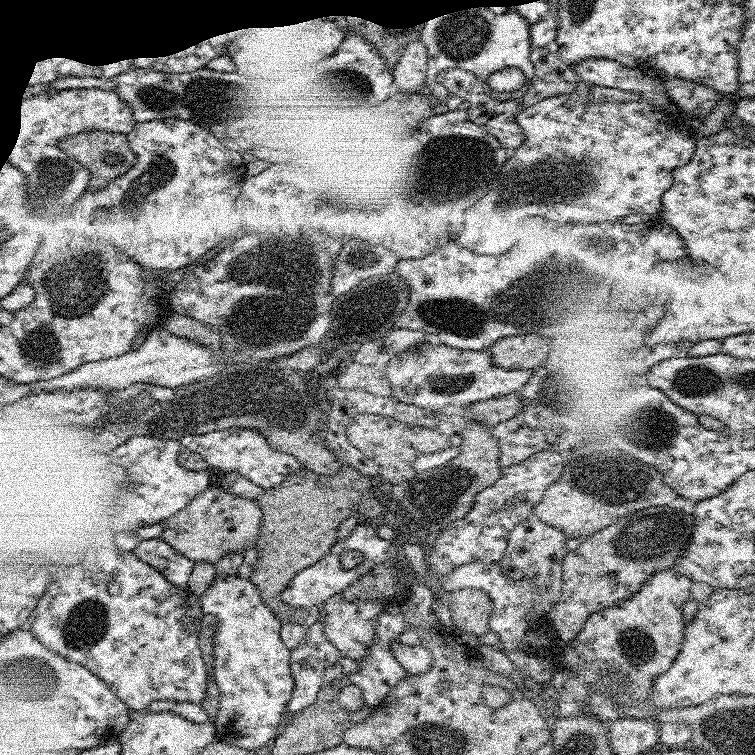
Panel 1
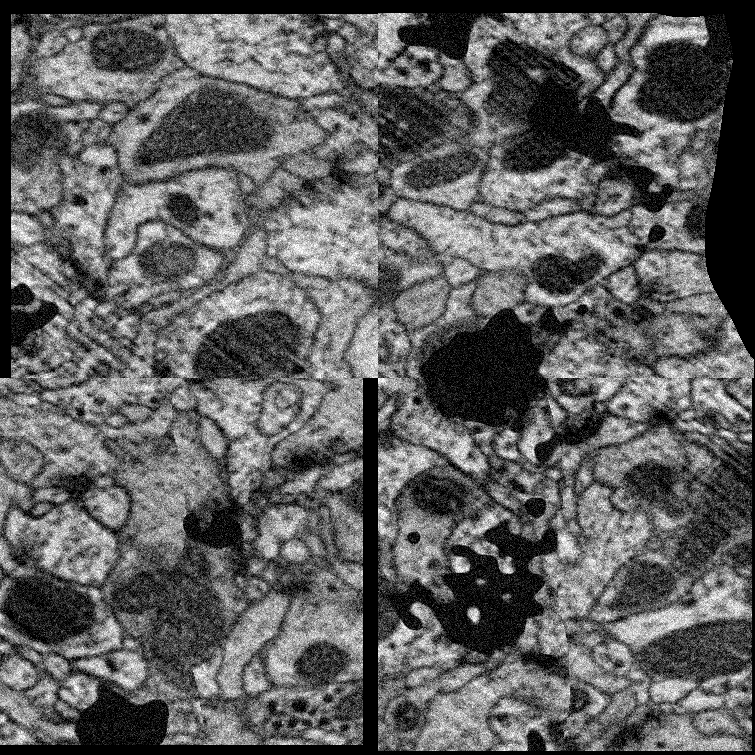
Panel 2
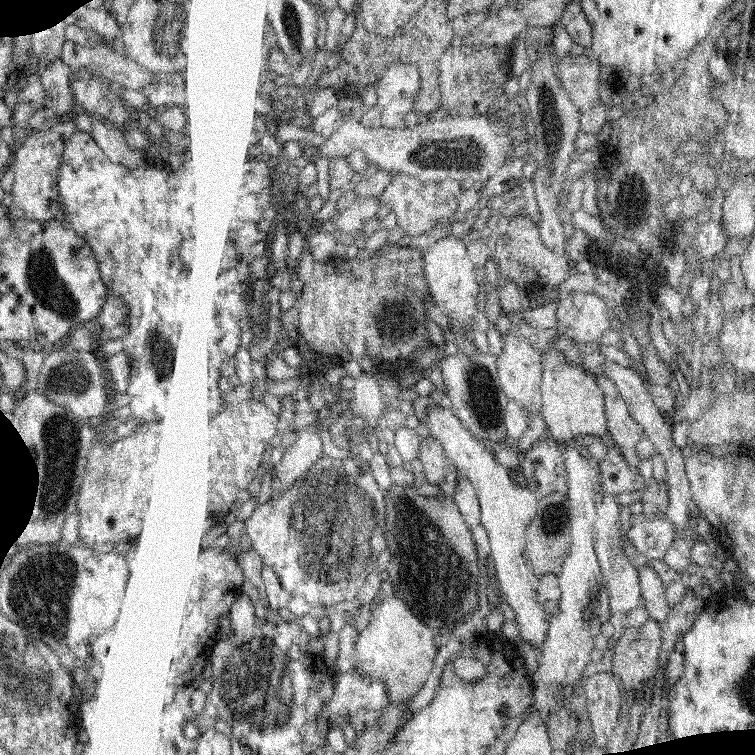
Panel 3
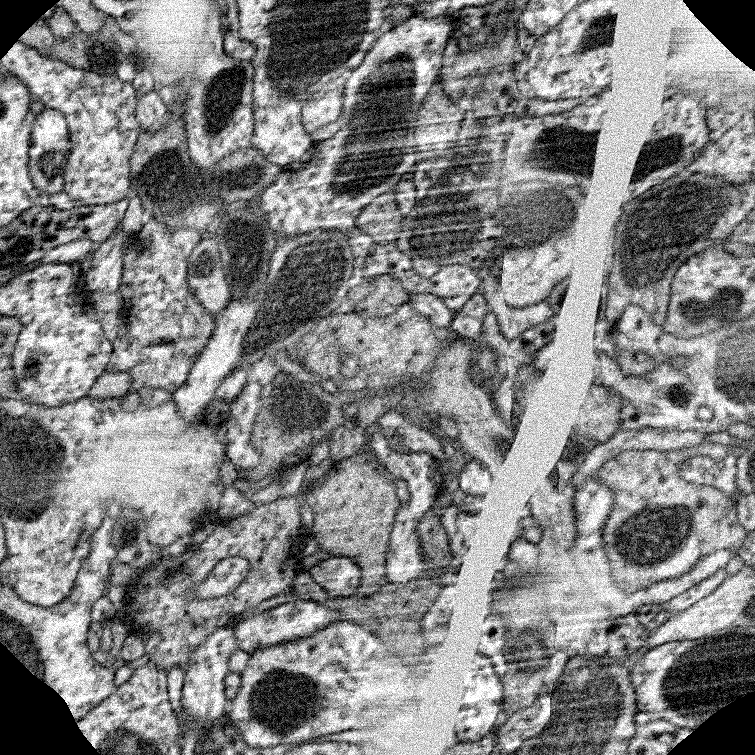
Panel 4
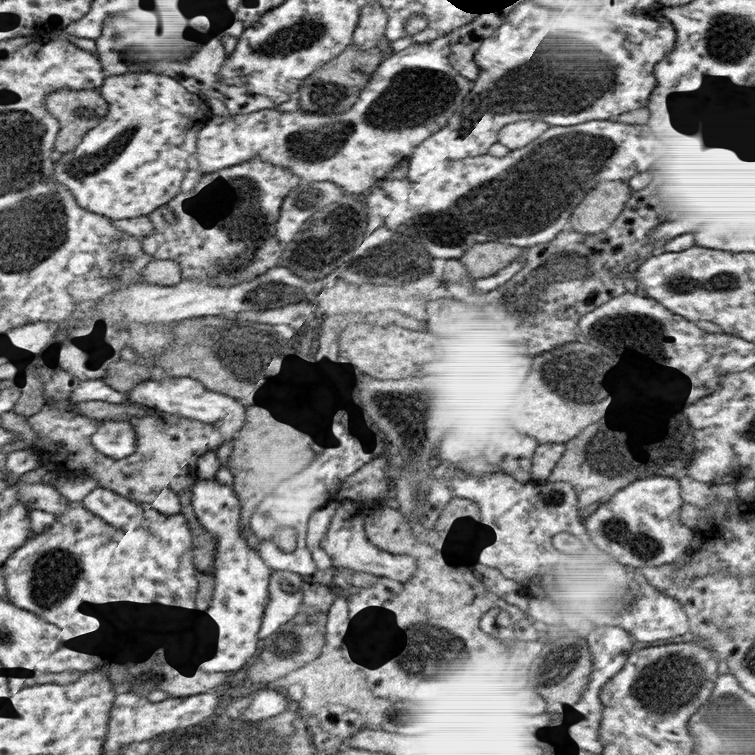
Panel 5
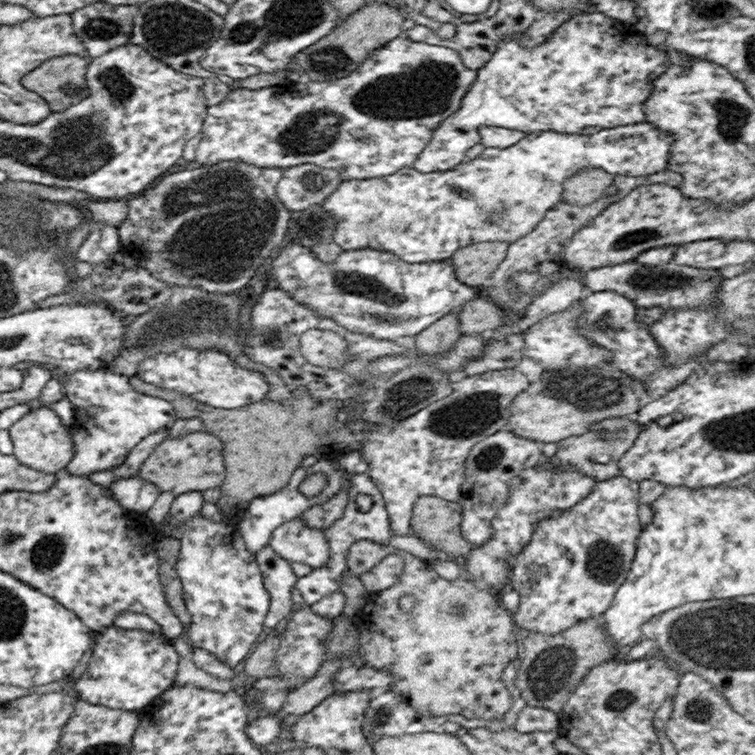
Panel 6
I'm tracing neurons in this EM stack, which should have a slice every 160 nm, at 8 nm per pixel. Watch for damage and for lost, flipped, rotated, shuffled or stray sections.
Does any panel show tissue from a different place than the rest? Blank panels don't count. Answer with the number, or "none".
3

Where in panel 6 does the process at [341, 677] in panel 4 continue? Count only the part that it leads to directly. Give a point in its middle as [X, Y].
[74, 542]

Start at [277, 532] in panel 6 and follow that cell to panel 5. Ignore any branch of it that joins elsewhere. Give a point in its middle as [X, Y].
[345, 543]

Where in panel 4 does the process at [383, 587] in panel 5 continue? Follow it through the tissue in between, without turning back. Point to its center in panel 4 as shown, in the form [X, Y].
[594, 501]

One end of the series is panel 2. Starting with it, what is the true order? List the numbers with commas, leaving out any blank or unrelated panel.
2, 4, 5, 1, 6

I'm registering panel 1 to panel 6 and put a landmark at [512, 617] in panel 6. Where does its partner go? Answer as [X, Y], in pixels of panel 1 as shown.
[542, 705]

